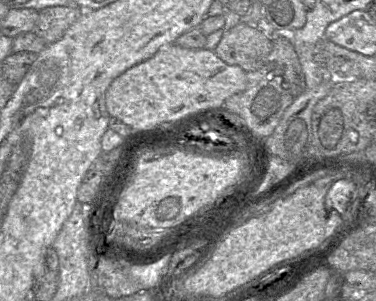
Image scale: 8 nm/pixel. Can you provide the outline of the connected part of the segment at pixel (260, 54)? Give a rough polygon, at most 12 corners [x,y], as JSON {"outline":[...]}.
{"outline":[[240,22],[214,52],[252,72],[267,64],[273,35]]}

